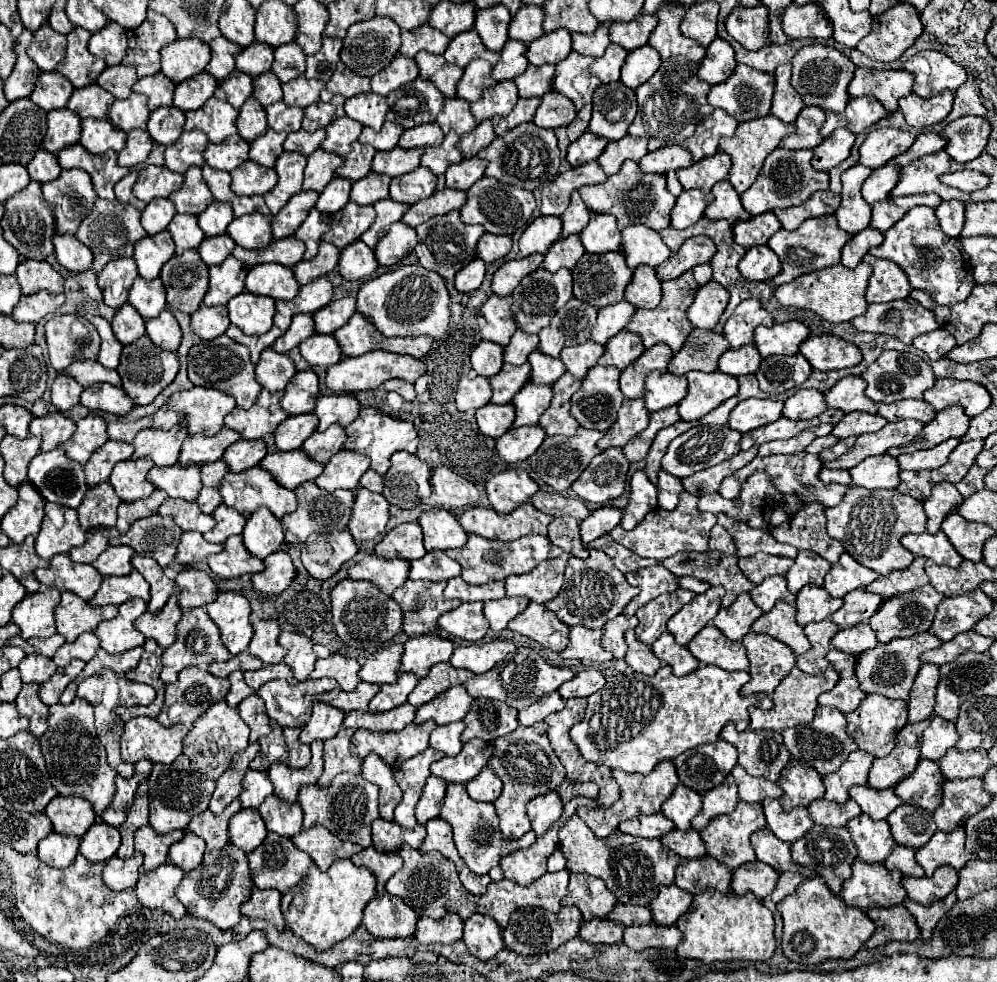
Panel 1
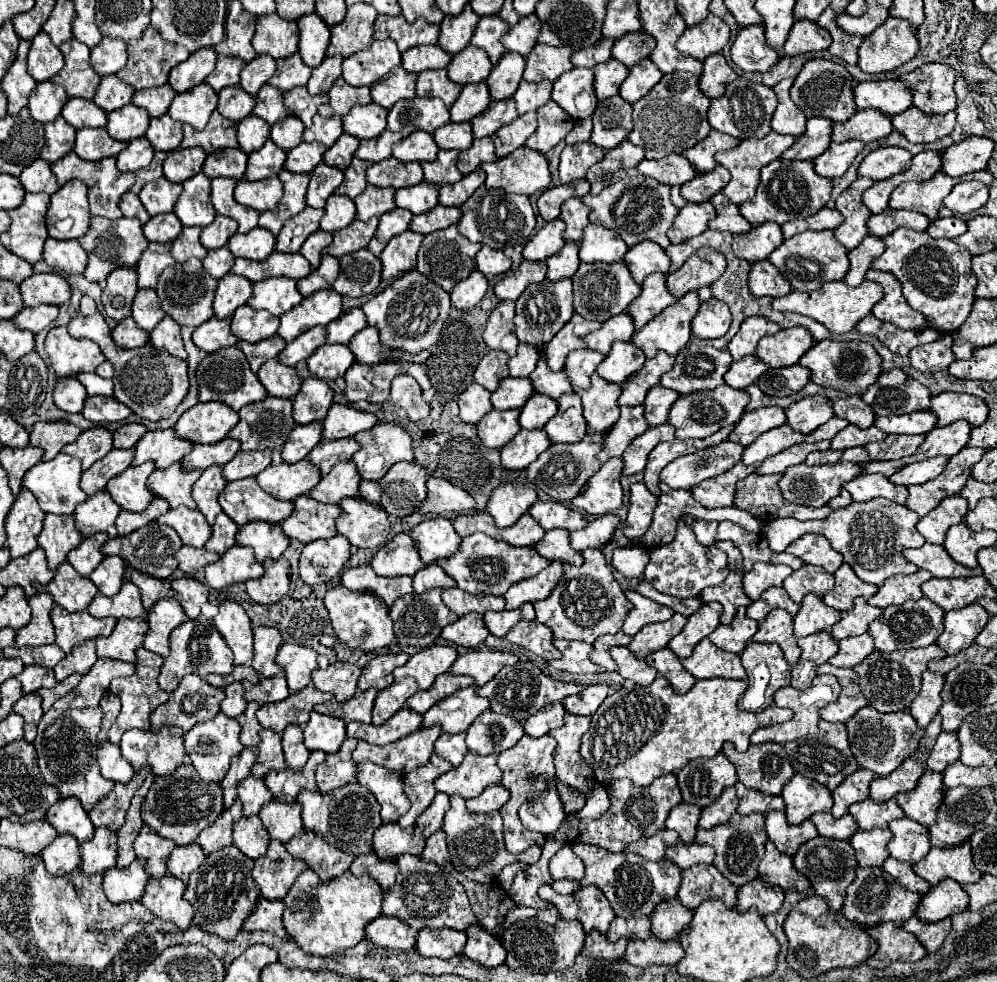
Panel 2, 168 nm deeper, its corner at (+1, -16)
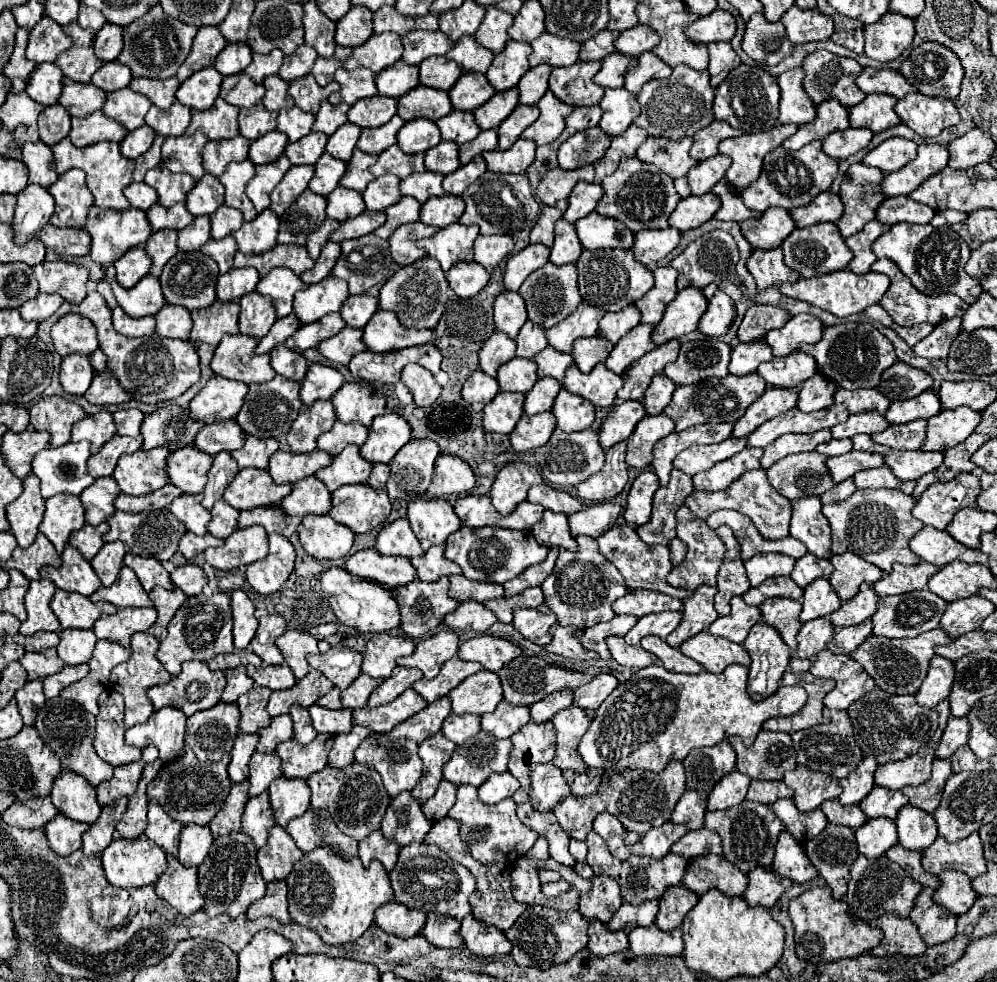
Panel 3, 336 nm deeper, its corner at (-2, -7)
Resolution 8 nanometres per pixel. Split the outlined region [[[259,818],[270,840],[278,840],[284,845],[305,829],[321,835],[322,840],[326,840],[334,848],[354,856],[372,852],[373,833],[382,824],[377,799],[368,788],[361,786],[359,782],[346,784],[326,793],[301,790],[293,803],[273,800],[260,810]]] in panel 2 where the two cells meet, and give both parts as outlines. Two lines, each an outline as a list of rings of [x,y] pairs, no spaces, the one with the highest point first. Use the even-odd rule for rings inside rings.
[[[359,782],[346,784],[332,792],[310,792],[301,790],[296,802],[302,807],[304,829],[326,840],[329,845],[354,856],[362,856],[372,852],[372,837],[377,827],[382,824],[380,807],[373,793]]]
[[[273,800],[259,812],[259,818],[268,832],[270,840],[278,840],[283,845],[304,829],[302,807],[293,803]]]

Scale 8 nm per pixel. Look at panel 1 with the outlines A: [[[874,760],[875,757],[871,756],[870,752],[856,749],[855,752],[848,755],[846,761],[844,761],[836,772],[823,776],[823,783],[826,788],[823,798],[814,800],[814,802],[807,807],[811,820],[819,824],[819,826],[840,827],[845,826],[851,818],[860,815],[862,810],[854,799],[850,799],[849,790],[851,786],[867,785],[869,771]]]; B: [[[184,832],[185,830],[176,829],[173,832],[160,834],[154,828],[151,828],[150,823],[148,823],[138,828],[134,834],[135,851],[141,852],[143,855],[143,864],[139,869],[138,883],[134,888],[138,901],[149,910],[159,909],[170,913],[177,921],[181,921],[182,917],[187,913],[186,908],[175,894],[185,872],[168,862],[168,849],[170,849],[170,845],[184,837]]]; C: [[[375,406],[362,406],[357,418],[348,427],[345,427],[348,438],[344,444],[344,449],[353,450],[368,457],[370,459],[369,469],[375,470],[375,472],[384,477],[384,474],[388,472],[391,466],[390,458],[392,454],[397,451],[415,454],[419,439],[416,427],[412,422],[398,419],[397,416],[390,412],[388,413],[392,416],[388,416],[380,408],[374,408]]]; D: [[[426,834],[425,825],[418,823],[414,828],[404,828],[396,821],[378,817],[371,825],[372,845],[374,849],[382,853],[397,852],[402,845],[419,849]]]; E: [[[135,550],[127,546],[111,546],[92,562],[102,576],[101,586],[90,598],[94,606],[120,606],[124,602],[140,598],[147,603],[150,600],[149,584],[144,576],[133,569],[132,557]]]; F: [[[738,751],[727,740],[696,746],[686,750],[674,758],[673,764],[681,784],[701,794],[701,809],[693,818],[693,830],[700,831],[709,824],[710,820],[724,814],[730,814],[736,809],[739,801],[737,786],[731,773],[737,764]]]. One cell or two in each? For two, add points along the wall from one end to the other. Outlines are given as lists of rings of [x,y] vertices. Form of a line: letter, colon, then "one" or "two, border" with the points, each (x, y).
A: two, border (823, 798), (837, 803), (843, 803), (849, 799)
B: two, border (168, 862), (162, 863), (153, 870), (141, 869)
C: one
D: one
E: two, border (132, 568), (125, 575), (102, 577)
F: two, border (730, 775), (714, 787), (707, 789), (701, 795)

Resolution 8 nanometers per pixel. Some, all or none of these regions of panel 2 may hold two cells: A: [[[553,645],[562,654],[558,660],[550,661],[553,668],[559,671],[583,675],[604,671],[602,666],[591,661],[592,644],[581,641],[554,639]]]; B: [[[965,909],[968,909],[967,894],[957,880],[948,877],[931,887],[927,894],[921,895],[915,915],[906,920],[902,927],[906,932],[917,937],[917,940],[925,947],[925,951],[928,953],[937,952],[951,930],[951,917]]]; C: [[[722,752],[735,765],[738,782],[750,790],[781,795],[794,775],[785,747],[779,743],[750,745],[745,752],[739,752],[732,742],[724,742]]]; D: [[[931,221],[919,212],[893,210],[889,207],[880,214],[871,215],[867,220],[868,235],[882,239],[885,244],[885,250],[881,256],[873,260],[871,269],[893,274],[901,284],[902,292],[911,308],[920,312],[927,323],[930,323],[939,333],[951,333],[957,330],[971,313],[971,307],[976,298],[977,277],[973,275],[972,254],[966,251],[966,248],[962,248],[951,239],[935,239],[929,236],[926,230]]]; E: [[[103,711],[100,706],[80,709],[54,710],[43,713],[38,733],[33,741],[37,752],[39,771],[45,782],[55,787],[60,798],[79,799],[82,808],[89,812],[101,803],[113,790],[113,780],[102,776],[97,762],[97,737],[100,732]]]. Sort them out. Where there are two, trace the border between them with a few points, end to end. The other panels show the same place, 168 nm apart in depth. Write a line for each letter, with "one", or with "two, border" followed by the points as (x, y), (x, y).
A: one
B: two, border (915, 915), (927, 922), (937, 921), (947, 916), (950, 917)
C: one
D: two, border (925, 231), (902, 226), (897, 227), (881, 238)
E: one

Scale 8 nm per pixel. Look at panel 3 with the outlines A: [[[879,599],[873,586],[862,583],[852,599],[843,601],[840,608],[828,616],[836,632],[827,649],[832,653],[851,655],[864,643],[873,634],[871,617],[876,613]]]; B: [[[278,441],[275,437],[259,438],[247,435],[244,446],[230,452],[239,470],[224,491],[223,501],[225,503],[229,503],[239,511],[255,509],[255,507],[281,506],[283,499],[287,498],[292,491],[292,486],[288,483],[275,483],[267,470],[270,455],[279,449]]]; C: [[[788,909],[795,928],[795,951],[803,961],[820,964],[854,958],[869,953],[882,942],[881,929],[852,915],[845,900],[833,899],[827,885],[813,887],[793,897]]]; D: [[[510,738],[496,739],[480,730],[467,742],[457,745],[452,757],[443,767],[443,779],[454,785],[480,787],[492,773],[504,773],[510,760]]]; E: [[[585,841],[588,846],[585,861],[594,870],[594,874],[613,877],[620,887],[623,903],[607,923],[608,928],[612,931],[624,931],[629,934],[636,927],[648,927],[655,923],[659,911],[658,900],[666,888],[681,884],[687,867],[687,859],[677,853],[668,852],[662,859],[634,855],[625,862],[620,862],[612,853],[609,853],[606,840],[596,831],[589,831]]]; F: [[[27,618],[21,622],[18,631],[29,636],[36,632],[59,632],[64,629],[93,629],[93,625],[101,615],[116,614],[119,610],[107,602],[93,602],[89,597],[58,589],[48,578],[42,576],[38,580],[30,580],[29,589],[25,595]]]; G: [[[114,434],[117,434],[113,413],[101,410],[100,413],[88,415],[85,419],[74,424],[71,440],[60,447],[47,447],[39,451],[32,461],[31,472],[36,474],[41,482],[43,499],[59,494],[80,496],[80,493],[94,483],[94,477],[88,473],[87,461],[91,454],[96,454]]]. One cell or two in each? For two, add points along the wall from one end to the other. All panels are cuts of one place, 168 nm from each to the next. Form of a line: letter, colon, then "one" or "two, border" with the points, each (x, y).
A: two, border (870, 620), (851, 624), (836, 631)
B: two, border (239, 470), (247, 467), (263, 468), (266, 470)
C: one
D: one
E: two, border (657, 900), (652, 898), (638, 904), (623, 902)
F: two, border (56, 588), (48, 603), (61, 629)
G: two, border (70, 440), (78, 441), (85, 439), (90, 444), (89, 451), (91, 453)

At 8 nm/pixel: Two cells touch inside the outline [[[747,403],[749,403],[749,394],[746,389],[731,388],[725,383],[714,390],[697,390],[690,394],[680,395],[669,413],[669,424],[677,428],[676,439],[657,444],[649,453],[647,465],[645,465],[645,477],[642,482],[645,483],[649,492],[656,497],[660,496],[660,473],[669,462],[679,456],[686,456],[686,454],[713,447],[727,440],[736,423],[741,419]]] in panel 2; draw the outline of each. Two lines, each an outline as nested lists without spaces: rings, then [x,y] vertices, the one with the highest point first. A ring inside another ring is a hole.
[[[725,383],[714,390],[697,390],[690,394],[682,394],[670,409],[669,424],[677,428],[676,439],[707,438],[724,426],[737,423],[747,403],[749,403],[749,394],[746,389],[731,388]]]
[[[736,423],[724,426],[721,430],[701,439],[675,439],[662,441],[649,453],[647,465],[645,465],[645,477],[642,482],[645,483],[649,492],[652,492],[656,497],[660,496],[660,473],[665,466],[679,456],[700,451],[700,449],[713,447],[714,445],[728,439],[731,431],[734,430]]]

